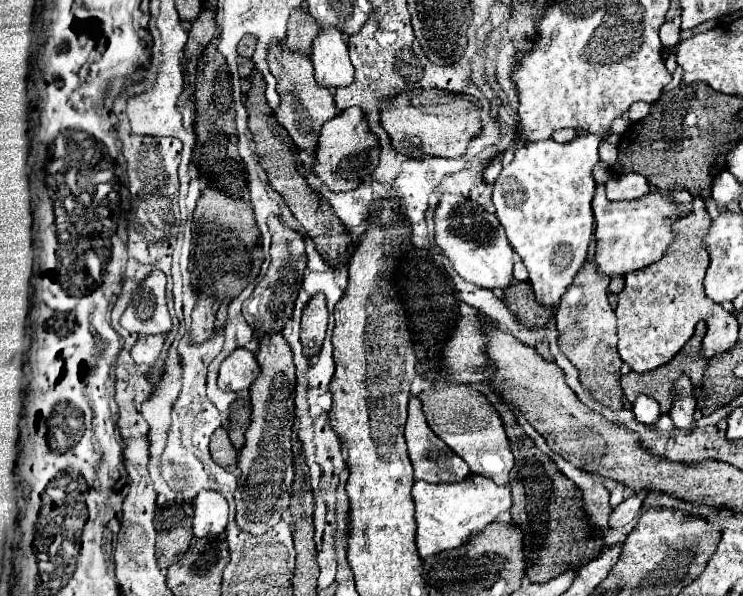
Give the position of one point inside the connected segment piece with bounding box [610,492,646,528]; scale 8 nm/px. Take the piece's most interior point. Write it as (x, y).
(630, 508)

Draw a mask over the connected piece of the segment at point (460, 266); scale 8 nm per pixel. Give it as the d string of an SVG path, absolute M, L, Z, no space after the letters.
M442 194L434 210L434 242L450 260L452 268L466 280L488 290L506 290L512 280L514 252L506 240L504 228L494 214L476 210L476 202L456 194Z

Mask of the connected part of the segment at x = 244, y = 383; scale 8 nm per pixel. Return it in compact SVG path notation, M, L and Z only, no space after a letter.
M238 348L220 364L218 388L232 392L248 390L252 380L258 376L258 372L260 368L256 356L246 348Z

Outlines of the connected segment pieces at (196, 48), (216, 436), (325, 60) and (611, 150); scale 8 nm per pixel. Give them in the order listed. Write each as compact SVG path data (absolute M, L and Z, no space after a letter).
M204 8L200 16L192 22L192 30L188 34L188 46L186 46L186 56L200 56L206 44L214 38L216 34L216 22L214 16L216 12L210 8Z
M218 428L214 434L212 434L212 440L210 440L210 456L212 460L222 466L224 470L228 472L236 472L236 450L228 438L228 432L224 428Z
M336 26L320 28L318 36L312 42L312 64L314 78L326 88L346 86L354 80L354 68L348 58L348 46L342 38L342 32Z
M602 142L602 144L600 144L600 148L598 148L598 156L600 156L600 160L602 160L602 162L606 162L608 166L612 166L612 164L616 162L616 148L614 148L612 144Z

